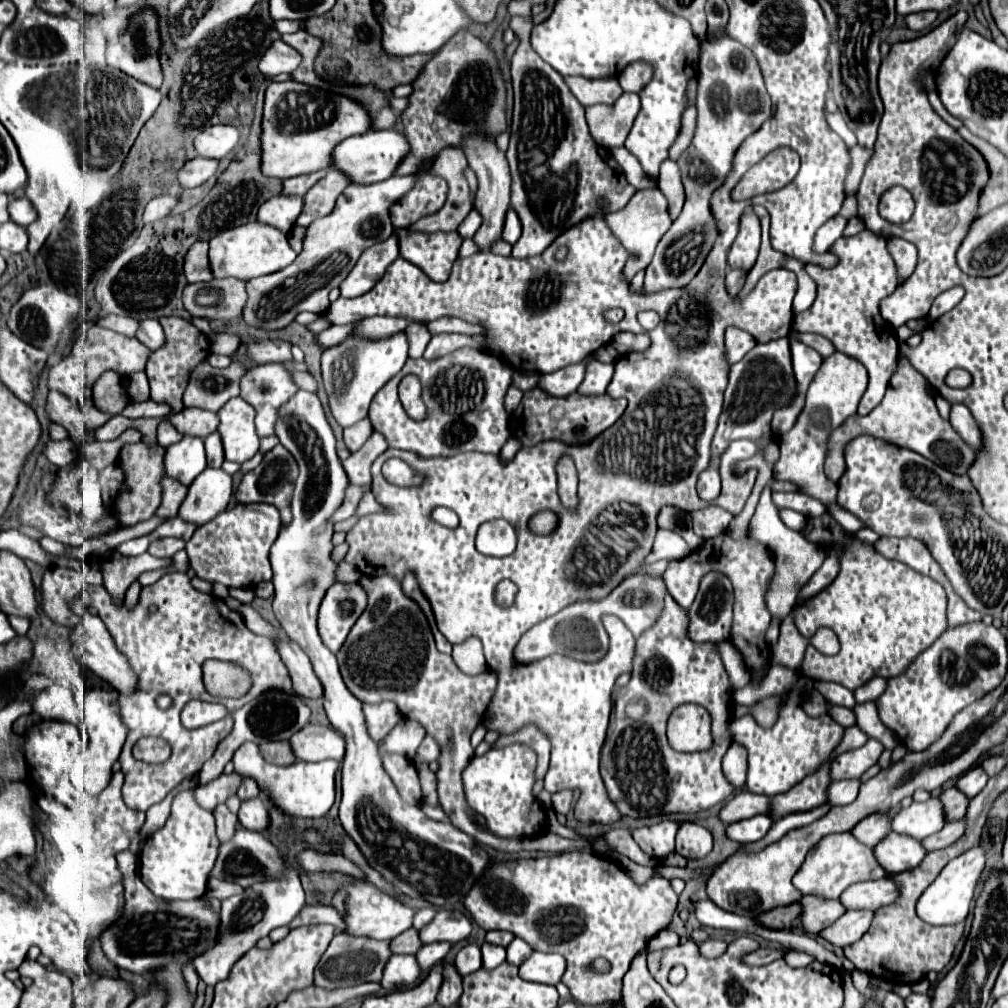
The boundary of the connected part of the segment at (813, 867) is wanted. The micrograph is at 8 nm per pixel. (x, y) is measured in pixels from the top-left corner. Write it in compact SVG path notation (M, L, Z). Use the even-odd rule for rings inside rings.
M836 833L824 837L808 855L798 873L794 875L792 883L802 895L818 895L826 899L838 899L850 885L858 881L882 879L888 877L888 871L878 863L874 849L860 843L852 833Z

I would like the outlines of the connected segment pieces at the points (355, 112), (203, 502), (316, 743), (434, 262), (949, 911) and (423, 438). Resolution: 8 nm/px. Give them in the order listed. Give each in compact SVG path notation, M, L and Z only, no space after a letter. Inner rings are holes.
M296 81L272 83L264 101L262 171L268 177L296 177L332 167L332 153L338 143L372 127L370 111L356 99L310 87Z
M208 467L192 481L178 517L196 525L204 525L228 507L230 497L232 475L228 475L222 467Z
M306 725L306 729L300 729L290 739L290 745L298 761L342 761L346 753L344 737L336 729L324 725Z
M408 229L396 231L400 237L400 255L422 267L432 281L446 281L458 251L462 237L454 233L410 233Z
M972 847L970 851L962 853L960 857L952 859L936 877L936 881L922 893L916 905L916 913L924 923L930 925L952 925L968 917L970 907L974 903L974 893L978 883L982 881L982 871L986 867L986 849Z
M462 347L460 351L454 351L446 357L440 357L436 361L426 359L408 359L406 365L398 375L394 375L374 397L370 405L370 421L374 431L384 435L388 447L414 451L420 457L450 457L466 451L478 451L478 453L492 453L498 455L502 445L508 441L508 413L504 411L504 393L510 387L512 381L512 369L506 367L506 363L494 355L478 353L472 347ZM414 373L422 381L422 399L428 407L428 419L422 423L410 419L406 411L402 409L402 403L398 399L398 383L404 375Z

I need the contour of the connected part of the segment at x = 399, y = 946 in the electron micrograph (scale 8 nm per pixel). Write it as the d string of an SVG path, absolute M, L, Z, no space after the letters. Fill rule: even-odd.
M408 929L406 933L398 935L396 939L392 939L392 947L394 953L406 953L406 955L416 955L418 949L422 947L422 939L420 939L420 933L418 929Z

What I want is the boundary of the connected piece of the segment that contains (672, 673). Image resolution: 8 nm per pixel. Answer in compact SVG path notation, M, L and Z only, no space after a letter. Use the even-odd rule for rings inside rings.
M670 593L664 595L664 609L658 615L656 623L648 627L636 641L636 661L632 669L630 683L618 693L612 705L608 737L602 747L600 757L600 773L608 791L608 797L616 805L622 817L642 817L650 815L670 815L670 813L700 813L708 811L714 805L724 803L730 799L734 789L726 785L726 777L722 777L722 757L730 747L726 741L726 723L730 721L730 703L732 703L732 689L726 677L722 661L710 653L714 647L712 643L694 643L686 637L686 617L688 613L672 599ZM684 703L704 705L704 709L712 717L712 731L722 731L722 739L716 739L712 751L702 753L678 753L668 745L666 739L666 721L672 711Z

